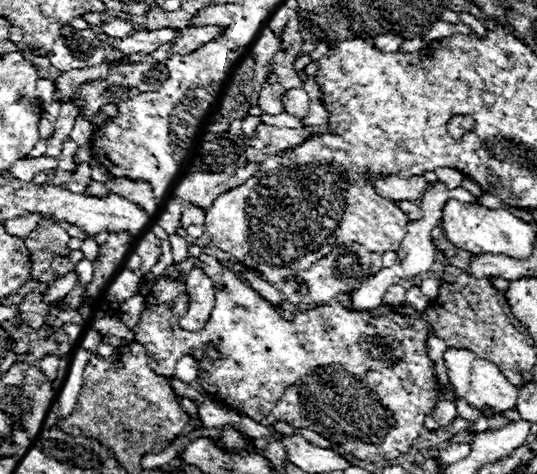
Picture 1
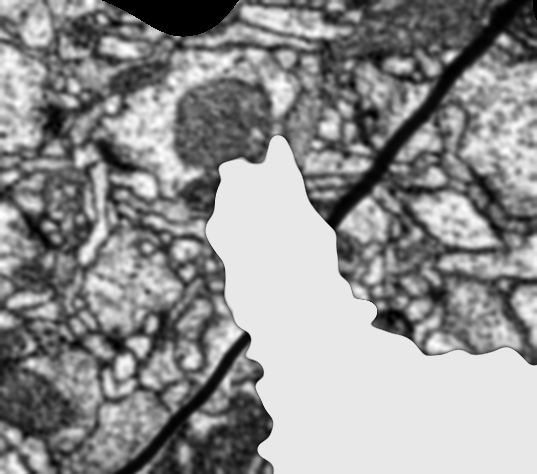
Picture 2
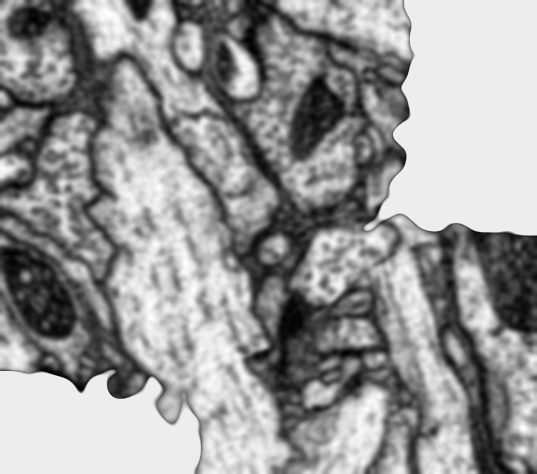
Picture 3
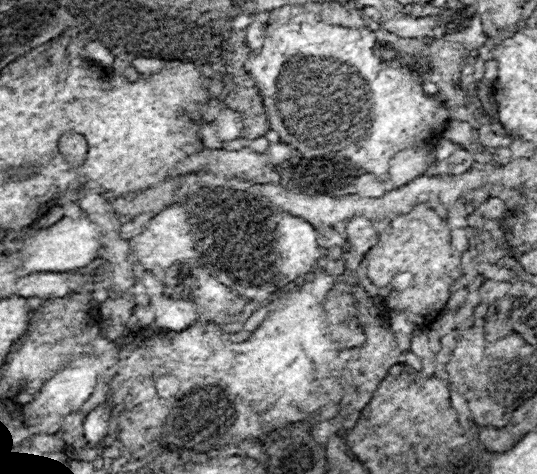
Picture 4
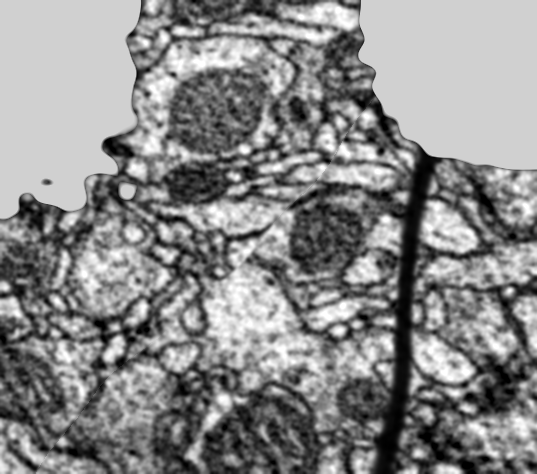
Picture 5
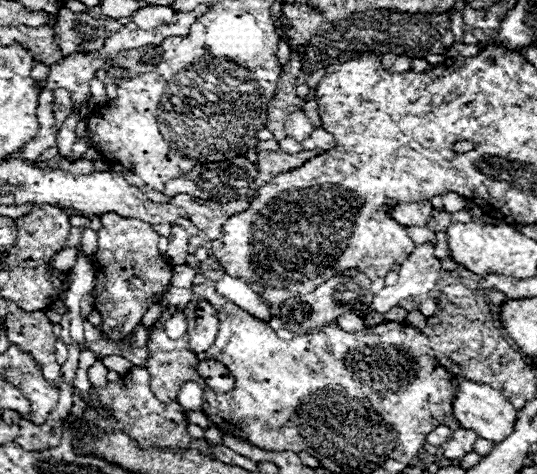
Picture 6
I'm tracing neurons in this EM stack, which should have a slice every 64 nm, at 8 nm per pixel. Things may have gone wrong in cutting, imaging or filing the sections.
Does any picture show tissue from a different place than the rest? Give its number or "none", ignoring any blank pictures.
3

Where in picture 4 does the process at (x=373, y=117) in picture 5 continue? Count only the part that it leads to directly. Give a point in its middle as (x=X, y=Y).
(x=207, y=134)

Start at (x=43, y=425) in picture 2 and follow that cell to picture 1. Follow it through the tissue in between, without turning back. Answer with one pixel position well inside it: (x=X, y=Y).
(x=24, y=393)

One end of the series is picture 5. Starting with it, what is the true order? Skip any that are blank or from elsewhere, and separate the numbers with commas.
5, 2, 4, 1, 6

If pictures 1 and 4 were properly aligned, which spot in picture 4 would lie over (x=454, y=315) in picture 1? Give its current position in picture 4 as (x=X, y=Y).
(x=84, y=334)

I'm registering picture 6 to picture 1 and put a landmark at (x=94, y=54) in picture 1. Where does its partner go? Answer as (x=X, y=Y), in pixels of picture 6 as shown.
(x=94, y=34)

